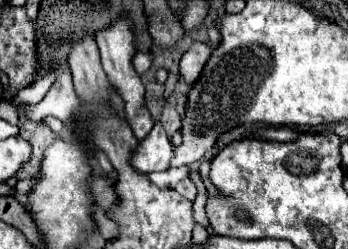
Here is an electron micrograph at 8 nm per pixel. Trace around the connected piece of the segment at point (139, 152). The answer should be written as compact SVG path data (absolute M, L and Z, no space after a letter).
M160 122L154 124L154 128L150 130L150 134L138 142L138 146L132 152L132 168L142 172L142 174L150 174L150 172L160 172L160 170L168 170L168 162L172 158L174 150L172 144L162 128Z

